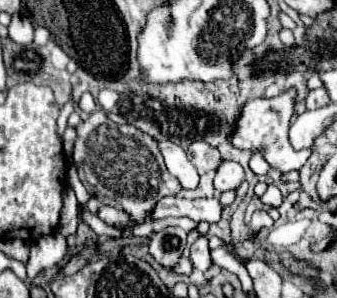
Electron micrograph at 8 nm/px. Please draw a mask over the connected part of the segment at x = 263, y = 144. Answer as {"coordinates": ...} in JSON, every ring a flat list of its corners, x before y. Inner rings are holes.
{"coordinates":[[295,90,283,92,283,94,279,94,277,98,271,98,271,100,257,98,257,100,245,102,243,108,241,108,241,114,235,120,235,130,229,136,229,142,235,148,241,148,241,150,263,152,263,156,269,162,269,166,281,170,283,174,291,172,291,170,301,170,303,164,307,162,311,150,295,152,291,148,287,132,289,132,289,118,293,114,293,104,295,104]]}

